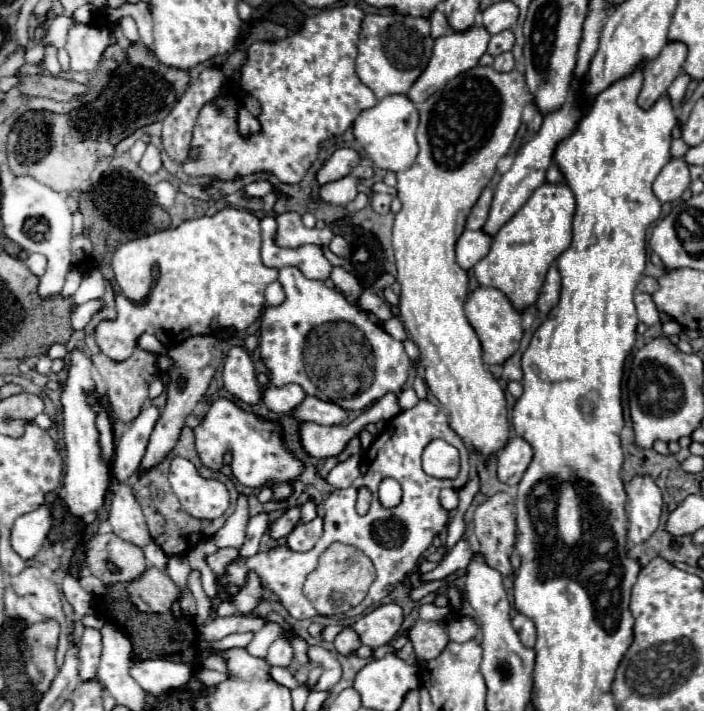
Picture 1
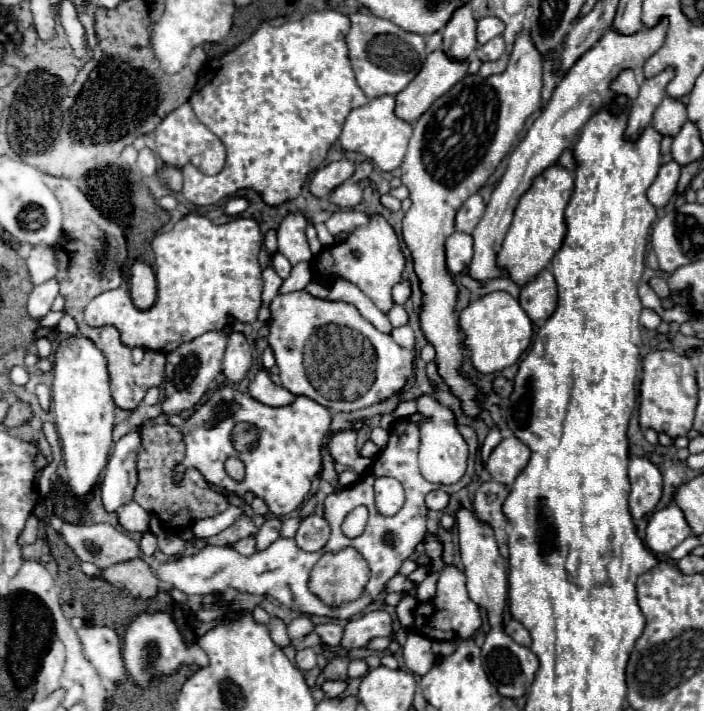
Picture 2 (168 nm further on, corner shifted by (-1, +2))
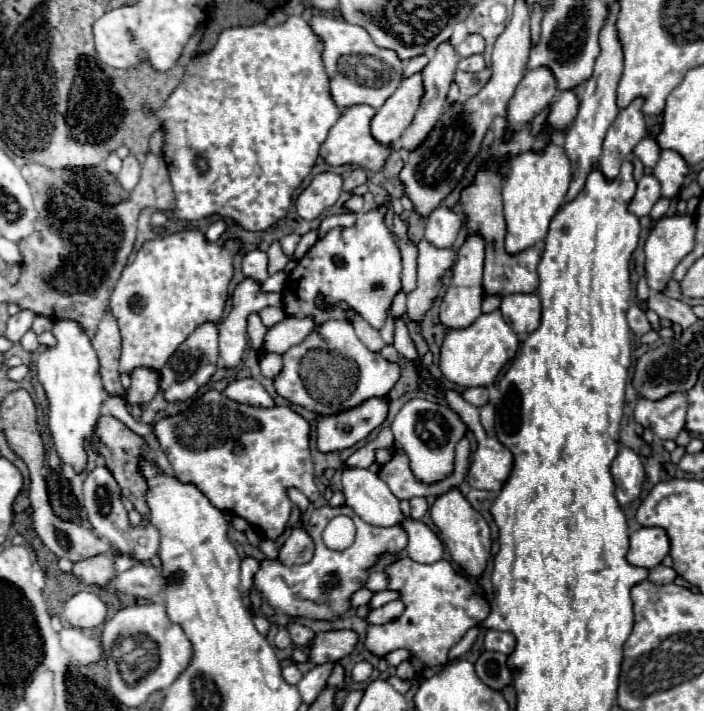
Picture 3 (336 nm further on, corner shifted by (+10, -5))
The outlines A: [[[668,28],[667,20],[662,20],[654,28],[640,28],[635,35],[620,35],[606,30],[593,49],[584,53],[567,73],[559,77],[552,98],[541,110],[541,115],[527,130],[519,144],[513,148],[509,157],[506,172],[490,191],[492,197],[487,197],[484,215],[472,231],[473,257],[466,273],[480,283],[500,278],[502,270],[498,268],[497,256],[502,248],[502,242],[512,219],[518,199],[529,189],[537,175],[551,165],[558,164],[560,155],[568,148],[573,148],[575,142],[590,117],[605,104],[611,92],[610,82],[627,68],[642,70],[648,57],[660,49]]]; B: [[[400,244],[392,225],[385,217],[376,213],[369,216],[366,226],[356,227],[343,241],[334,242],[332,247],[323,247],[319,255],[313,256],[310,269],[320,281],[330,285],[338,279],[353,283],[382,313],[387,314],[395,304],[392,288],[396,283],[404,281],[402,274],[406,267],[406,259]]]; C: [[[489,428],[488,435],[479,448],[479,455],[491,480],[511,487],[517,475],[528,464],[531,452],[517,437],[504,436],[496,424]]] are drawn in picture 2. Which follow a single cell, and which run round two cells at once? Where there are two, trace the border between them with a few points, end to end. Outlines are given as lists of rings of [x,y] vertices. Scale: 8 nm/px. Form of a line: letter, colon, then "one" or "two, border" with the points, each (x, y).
A: one
B: one
C: two, border (504, 436), (491, 450), (484, 462)

